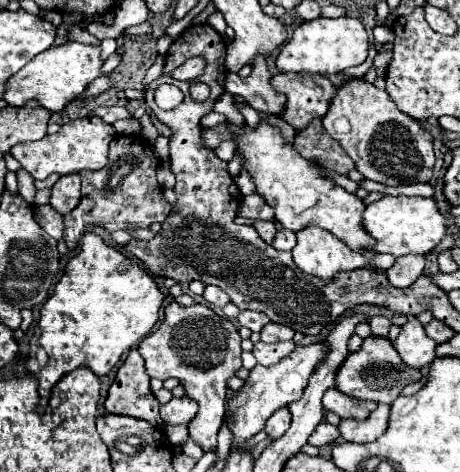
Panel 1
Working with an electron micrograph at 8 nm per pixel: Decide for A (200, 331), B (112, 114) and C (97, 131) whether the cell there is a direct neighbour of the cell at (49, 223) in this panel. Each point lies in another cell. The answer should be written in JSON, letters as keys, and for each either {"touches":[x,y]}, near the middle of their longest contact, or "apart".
{"A":"apart","B":"apart","C":"apart"}

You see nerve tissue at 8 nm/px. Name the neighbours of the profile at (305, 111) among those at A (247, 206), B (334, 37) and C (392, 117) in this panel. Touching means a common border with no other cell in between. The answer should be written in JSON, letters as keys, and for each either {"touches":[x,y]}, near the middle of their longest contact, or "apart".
{"A":"apart","B":{"touches":[305,73]},"C":{"touches":[330,103]}}

